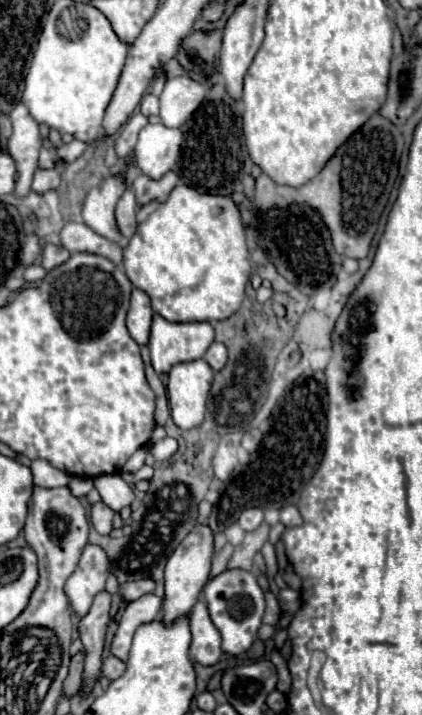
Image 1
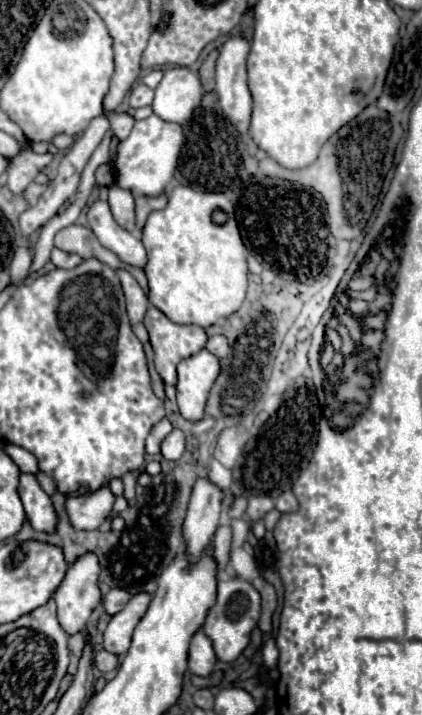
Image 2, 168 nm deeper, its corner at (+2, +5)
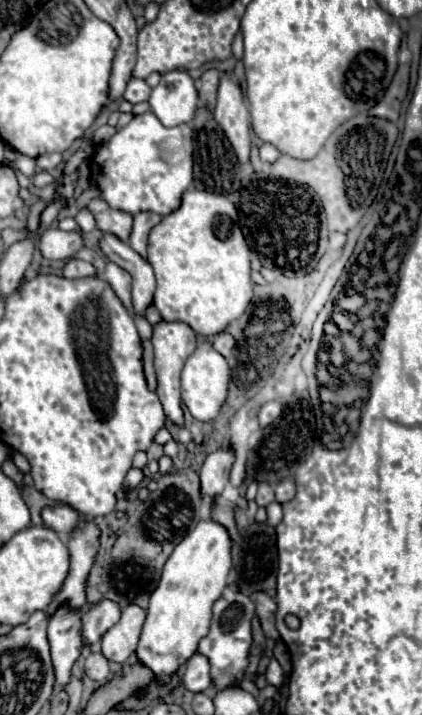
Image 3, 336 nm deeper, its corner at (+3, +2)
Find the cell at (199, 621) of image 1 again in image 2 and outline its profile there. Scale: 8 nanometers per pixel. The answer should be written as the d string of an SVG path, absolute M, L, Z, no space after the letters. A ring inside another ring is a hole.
M200 628L190 642L190 652L188 652L188 670L198 676L208 676L216 664L216 654L212 640L204 634Z

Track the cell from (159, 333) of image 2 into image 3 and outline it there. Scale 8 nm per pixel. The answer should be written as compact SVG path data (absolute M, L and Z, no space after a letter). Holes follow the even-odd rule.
M161 321L153 327L153 349L155 349L155 373L157 373L157 395L161 399L161 405L165 409L165 417L181 427L183 425L183 411L181 411L181 385L179 385L179 375L183 369L185 359L195 351L197 347L197 337L193 329L185 323L167 323Z

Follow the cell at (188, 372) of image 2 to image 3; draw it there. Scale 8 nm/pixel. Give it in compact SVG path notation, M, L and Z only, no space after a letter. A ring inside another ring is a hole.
M203 341L197 345L197 349L187 357L185 367L181 371L181 397L191 415L199 421L211 421L219 415L225 399L227 399L227 389L231 381L231 371L221 353L213 349L209 341Z

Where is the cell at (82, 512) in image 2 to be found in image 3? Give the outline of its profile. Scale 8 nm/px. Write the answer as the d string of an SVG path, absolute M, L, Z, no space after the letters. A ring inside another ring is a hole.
M63 503L43 507L41 509L41 519L43 519L45 527L53 529L59 535L71 533L79 525L79 521L81 521L79 513L75 509L71 509L69 505L63 505Z

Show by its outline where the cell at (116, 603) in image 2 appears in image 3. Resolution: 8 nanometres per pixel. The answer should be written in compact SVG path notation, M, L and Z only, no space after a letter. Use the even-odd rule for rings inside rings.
M109 599L101 601L99 605L95 605L91 609L85 609L81 613L81 623L83 623L81 625L81 639L83 639L83 645L97 643L103 637L103 633L119 621L119 615L121 615L119 605L115 605Z

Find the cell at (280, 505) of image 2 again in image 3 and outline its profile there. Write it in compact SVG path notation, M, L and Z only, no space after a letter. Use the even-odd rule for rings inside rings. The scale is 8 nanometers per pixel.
M283 479L281 483L275 485L275 499L279 503L287 503L287 501L291 501L295 497L295 489L297 487L295 487L293 479Z

